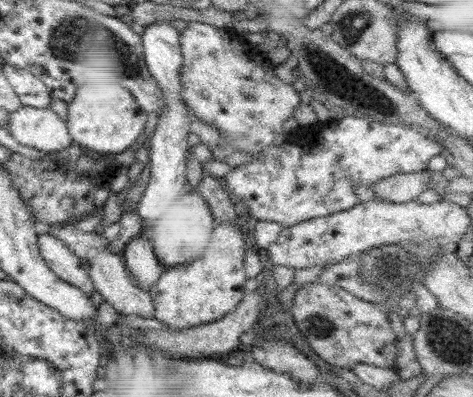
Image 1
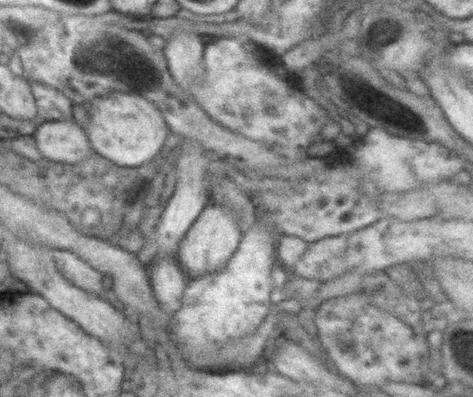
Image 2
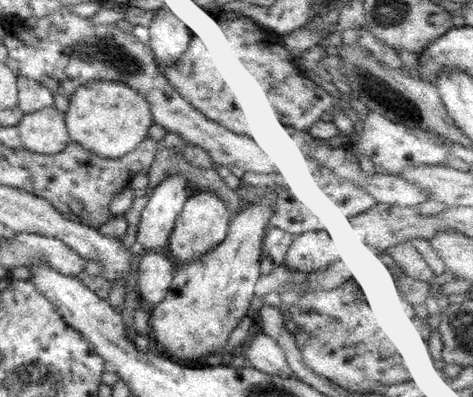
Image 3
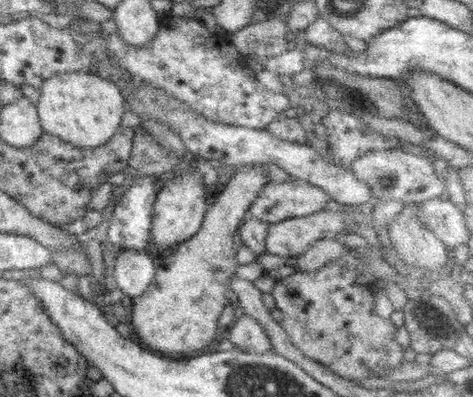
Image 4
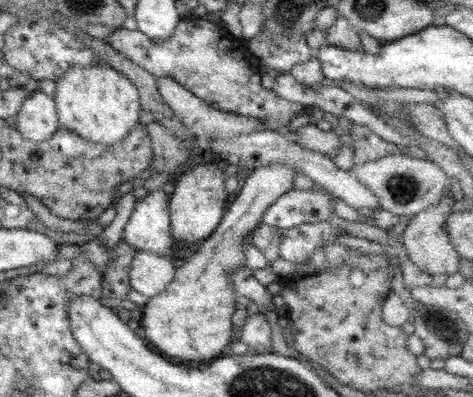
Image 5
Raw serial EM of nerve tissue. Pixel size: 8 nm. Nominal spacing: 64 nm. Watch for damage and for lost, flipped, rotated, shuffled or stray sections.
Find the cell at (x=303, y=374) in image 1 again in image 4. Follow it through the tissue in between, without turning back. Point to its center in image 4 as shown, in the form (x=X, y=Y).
(x=246, y=334)

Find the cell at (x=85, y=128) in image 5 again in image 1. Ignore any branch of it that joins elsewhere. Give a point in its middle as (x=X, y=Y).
(x=104, y=117)

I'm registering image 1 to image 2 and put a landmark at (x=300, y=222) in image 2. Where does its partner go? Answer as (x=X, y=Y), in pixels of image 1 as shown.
(x=276, y=208)

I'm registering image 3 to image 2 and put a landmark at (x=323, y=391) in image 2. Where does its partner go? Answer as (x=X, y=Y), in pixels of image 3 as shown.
(x=298, y=389)

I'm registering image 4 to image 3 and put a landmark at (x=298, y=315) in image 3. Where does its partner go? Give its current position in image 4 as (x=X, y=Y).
(x=281, y=300)

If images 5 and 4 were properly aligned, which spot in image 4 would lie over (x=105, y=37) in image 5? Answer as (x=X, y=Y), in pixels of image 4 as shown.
(x=84, y=38)

